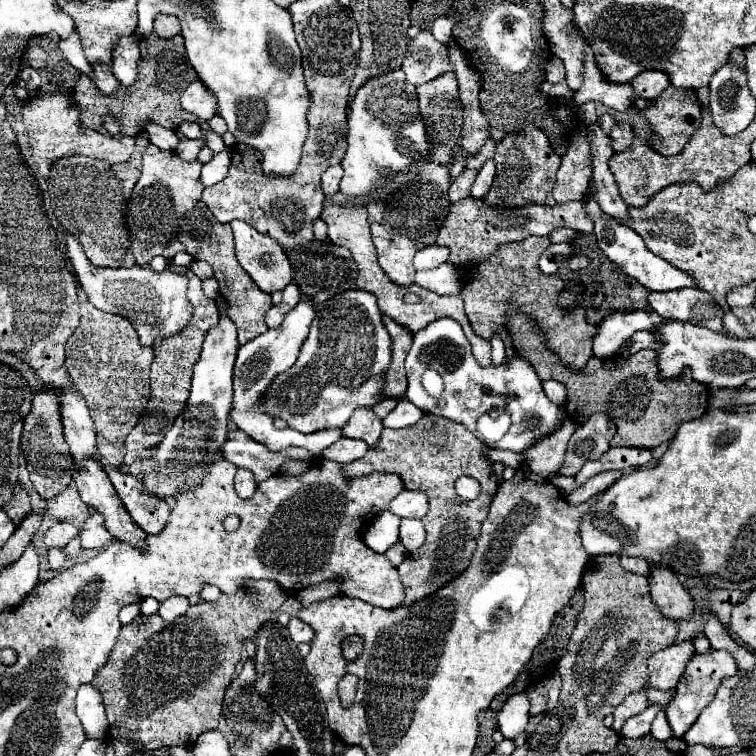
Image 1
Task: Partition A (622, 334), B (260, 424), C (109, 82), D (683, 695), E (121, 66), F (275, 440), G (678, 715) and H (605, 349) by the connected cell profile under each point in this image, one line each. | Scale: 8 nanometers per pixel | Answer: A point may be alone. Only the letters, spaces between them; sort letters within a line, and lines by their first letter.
A H
B F
C
D G
E

